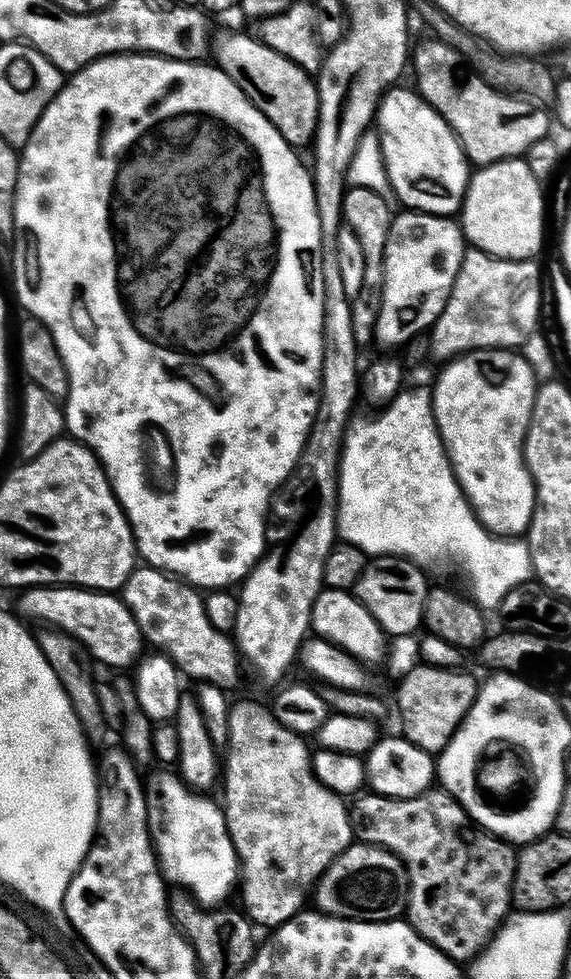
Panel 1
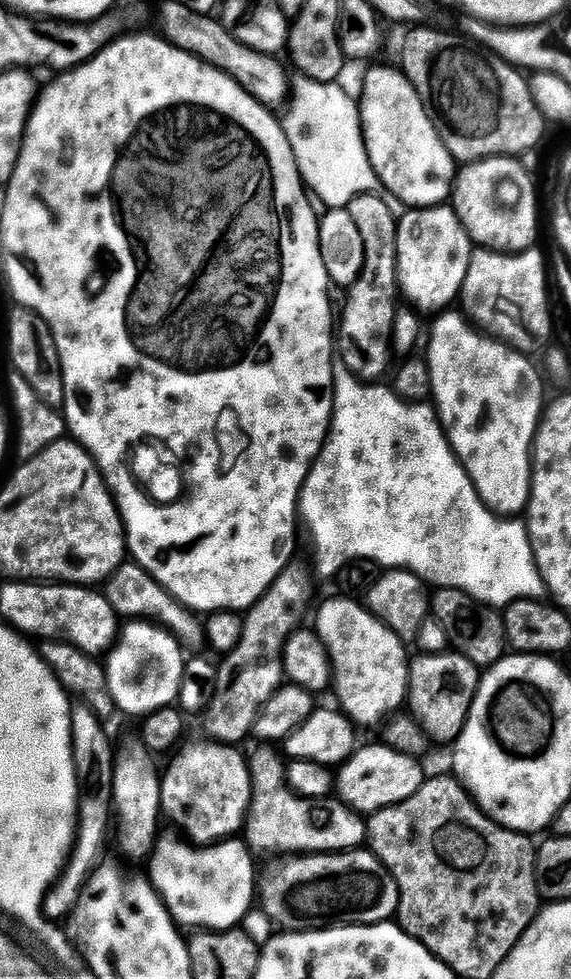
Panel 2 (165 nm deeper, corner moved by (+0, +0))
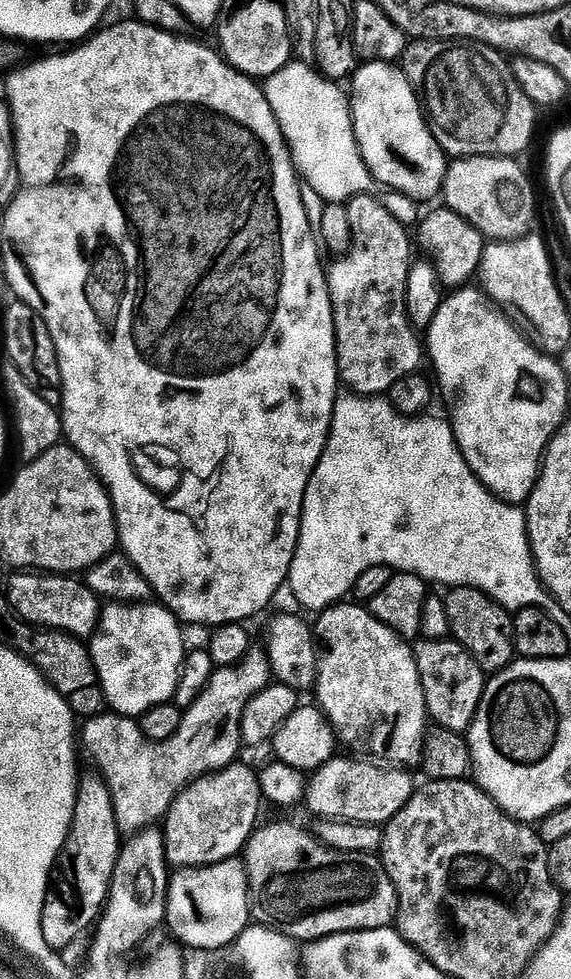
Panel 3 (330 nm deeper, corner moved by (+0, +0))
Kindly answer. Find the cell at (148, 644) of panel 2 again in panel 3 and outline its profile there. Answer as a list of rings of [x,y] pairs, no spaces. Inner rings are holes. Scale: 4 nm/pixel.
[[[112,602],[101,611],[99,625],[90,640],[90,651],[99,691],[104,691],[113,713],[140,718],[151,708],[169,703],[175,697],[186,655],[180,628],[178,617],[159,602]]]

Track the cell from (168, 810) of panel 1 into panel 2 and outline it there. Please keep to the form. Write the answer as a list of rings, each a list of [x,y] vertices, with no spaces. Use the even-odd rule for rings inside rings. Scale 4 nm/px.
[[[161,835],[157,839],[156,847],[153,848],[150,857],[152,887],[168,907],[168,913],[172,915],[177,925],[183,926],[185,929],[188,927],[192,928],[191,930],[214,932],[227,932],[235,929],[244,917],[253,911],[254,897],[258,892],[256,868],[252,865],[254,856],[247,843],[240,838],[228,838],[223,842],[197,846],[179,835],[176,836]]]

